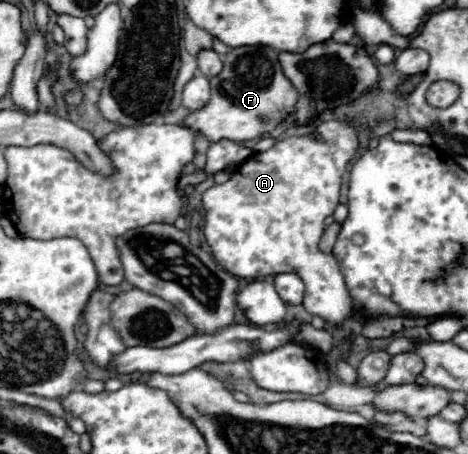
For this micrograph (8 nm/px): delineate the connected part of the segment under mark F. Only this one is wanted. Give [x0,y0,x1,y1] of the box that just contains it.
[184,46,298,142]

